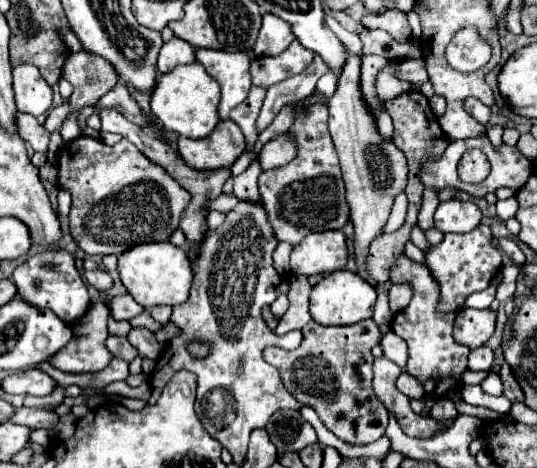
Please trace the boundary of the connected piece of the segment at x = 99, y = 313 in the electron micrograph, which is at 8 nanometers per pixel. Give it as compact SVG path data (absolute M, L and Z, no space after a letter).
M102 301L92 303L88 315L84 315L84 319L72 325L74 337L70 339L68 347L60 349L50 359L50 363L68 373L82 373L82 371L96 373L104 369L112 361L112 355L108 353L105 345L108 337L106 319L108 319L108 307Z

